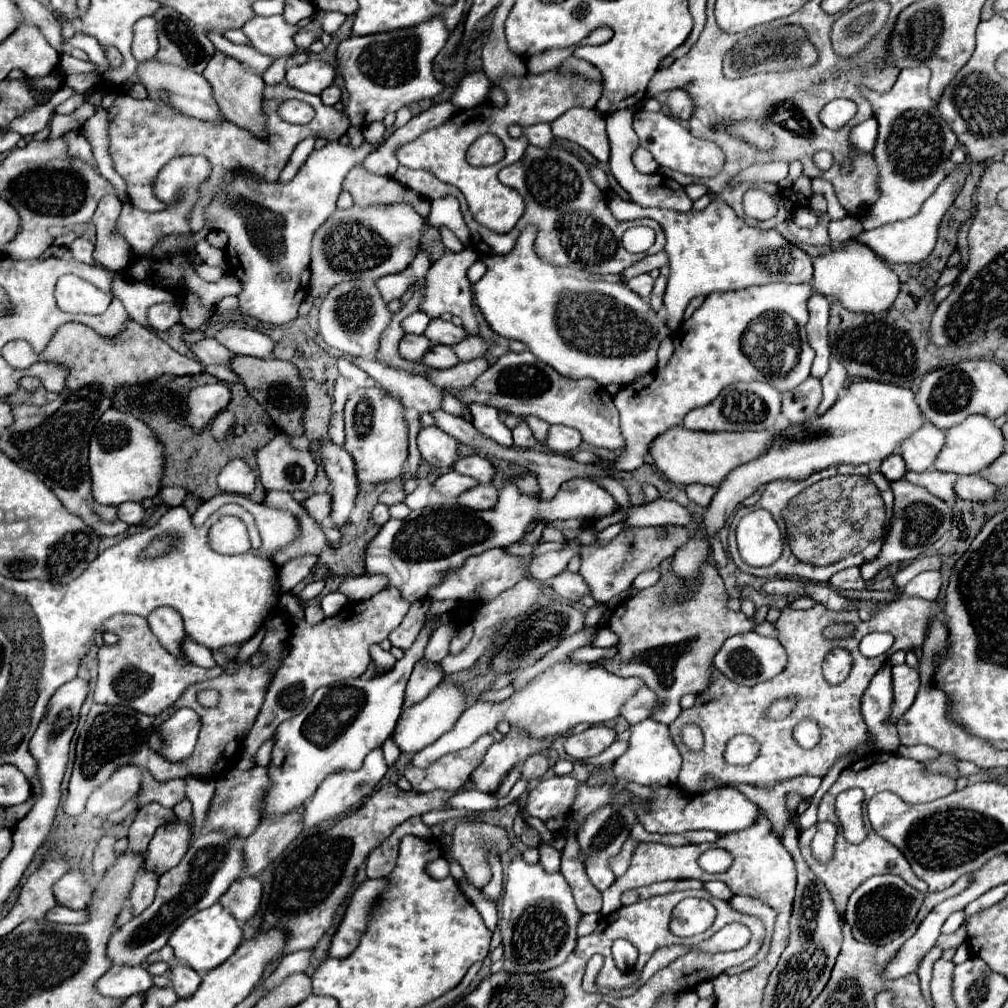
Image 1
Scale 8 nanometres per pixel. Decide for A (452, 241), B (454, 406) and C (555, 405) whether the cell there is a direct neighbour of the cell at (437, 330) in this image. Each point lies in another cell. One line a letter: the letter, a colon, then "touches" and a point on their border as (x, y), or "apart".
A: apart
B: apart
C: apart

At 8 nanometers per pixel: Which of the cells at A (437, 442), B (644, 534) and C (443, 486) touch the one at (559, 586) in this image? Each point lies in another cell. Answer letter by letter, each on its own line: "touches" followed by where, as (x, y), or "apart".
A: apart
B: touches (585, 582)
C: apart

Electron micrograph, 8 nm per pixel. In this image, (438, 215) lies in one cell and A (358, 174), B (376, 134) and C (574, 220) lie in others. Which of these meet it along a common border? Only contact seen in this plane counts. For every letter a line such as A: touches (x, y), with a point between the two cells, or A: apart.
A: touches (430, 210)
B: apart
C: touches (460, 211)

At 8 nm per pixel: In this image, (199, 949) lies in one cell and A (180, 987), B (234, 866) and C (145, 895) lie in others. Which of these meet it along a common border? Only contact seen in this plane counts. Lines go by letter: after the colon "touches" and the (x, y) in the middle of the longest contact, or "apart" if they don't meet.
A: touches (188, 966)
B: touches (188, 918)
C: apart

